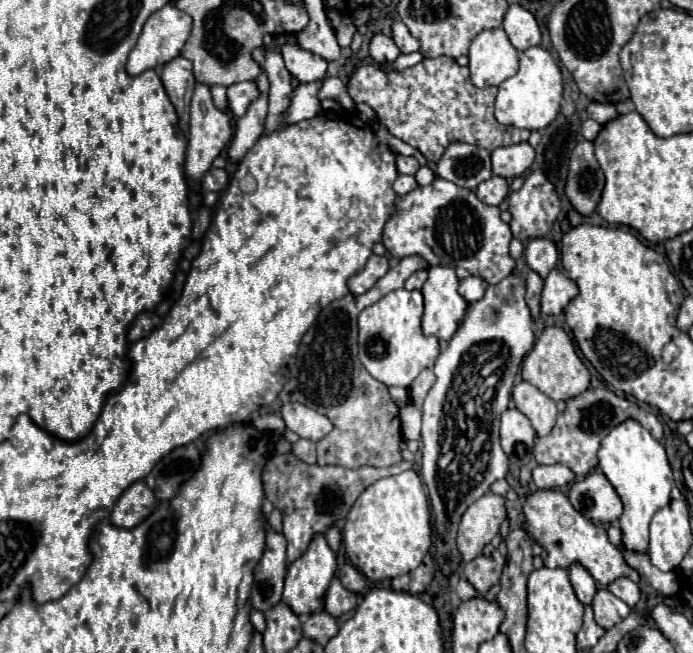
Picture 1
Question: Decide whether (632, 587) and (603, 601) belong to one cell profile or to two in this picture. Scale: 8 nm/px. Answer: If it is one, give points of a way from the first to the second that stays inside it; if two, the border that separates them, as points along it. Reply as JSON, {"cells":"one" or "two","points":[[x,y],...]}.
{"cells":"two","points":[[607,587],[614,596],[626,602],[632,610]]}

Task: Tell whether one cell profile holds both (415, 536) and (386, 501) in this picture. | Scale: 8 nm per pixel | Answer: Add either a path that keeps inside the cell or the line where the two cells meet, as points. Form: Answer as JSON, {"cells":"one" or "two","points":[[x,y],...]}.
{"cells":"one","points":[[403,515]]}

